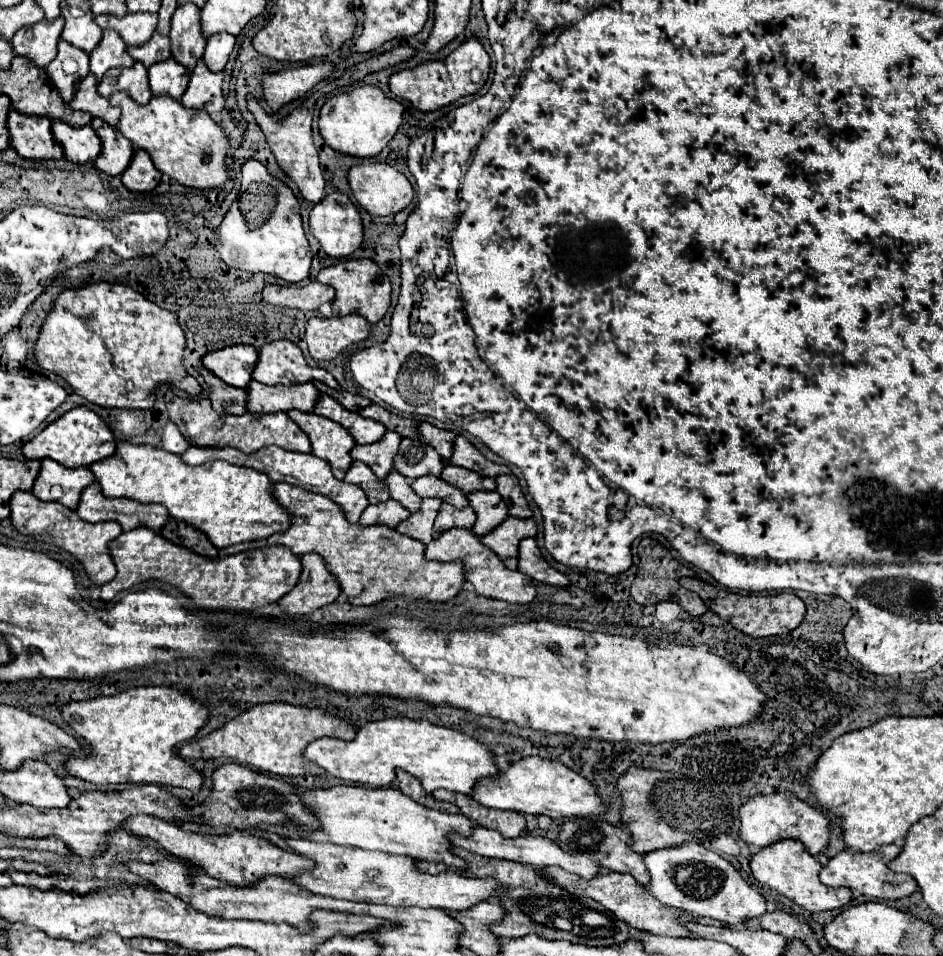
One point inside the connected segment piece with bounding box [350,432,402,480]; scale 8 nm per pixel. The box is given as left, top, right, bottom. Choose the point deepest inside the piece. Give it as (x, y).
(379, 455)

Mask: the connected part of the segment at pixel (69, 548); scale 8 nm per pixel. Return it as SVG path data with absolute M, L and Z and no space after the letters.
M14 492L10 498L10 520L12 526L26 536L34 536L40 542L54 544L66 552L70 552L78 562L84 566L88 578L96 584L102 586L110 582L116 576L116 566L110 558L108 552L108 542L120 536L122 528L116 522L98 522L90 524L78 518L74 510L64 508L60 502L42 502L38 500L32 492Z

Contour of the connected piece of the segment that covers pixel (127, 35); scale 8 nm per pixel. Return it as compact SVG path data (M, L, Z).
M132 12L126 14L124 18L116 18L116 16L98 16L96 22L104 28L114 28L116 32L120 32L120 36L124 38L124 42L128 46L136 46L142 42L148 42L150 36L156 30L158 24L158 16L152 12Z

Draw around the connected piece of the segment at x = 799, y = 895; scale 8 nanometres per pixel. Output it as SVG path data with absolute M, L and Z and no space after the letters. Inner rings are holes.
M782 840L782 842L776 842L776 844L762 848L758 854L752 856L750 870L760 884L774 888L776 892L794 900L798 906L812 910L812 912L842 908L852 900L852 890L828 888L820 882L818 874L822 870L822 864L812 854L806 852L806 848L804 848L804 844L800 844L800 840Z

